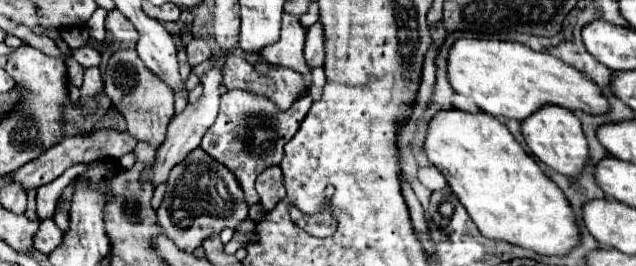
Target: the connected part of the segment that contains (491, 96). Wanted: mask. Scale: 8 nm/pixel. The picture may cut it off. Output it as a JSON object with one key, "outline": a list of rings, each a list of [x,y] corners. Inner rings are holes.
{"outline":[[[456,39],[448,53],[448,81],[460,95],[472,97],[472,101],[494,117],[506,117],[522,121],[534,109],[544,103],[562,105],[570,111],[606,113],[608,103],[600,95],[600,89],[576,69],[562,65],[554,57],[532,51],[522,43],[486,41],[486,39]]]}

